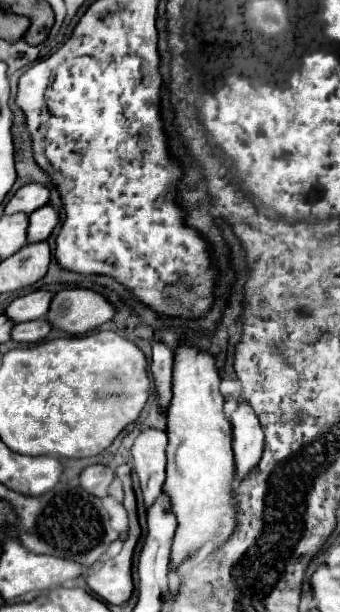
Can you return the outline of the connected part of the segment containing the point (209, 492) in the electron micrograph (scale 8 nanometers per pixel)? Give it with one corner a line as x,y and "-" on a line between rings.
186,345
176,349
172,381
174,397
168,407
168,467
164,481
164,491
170,495
172,511
178,519
170,557
169,586
178,583
172,571
180,571
180,563
206,543
220,547
220,543
234,531
230,485
234,479
232,427
224,417
224,397
218,387
220,375
210,355

